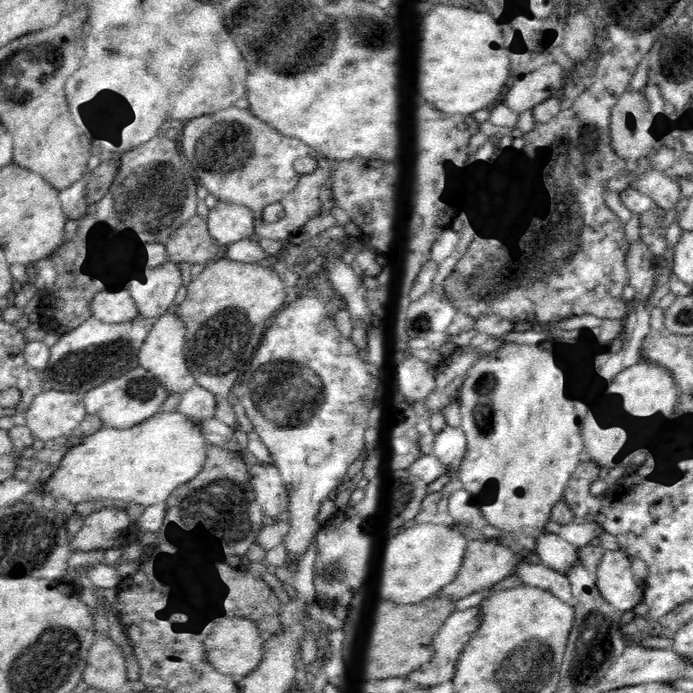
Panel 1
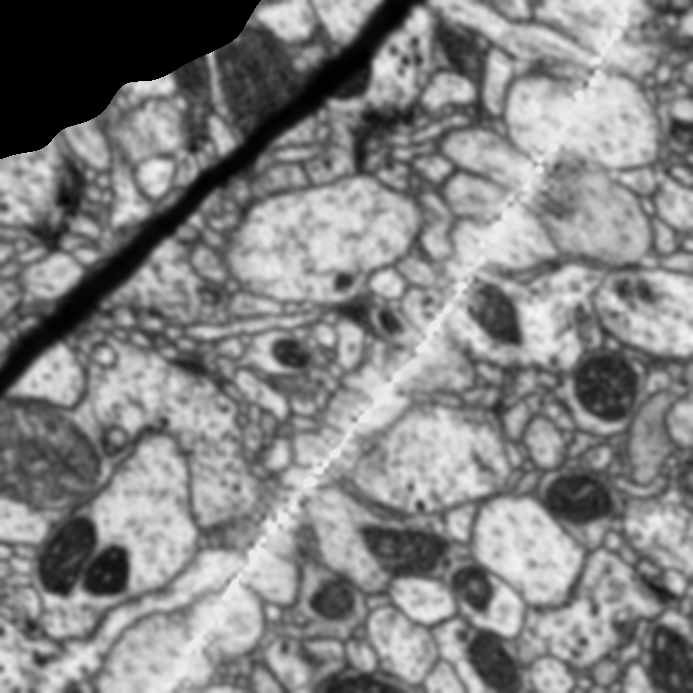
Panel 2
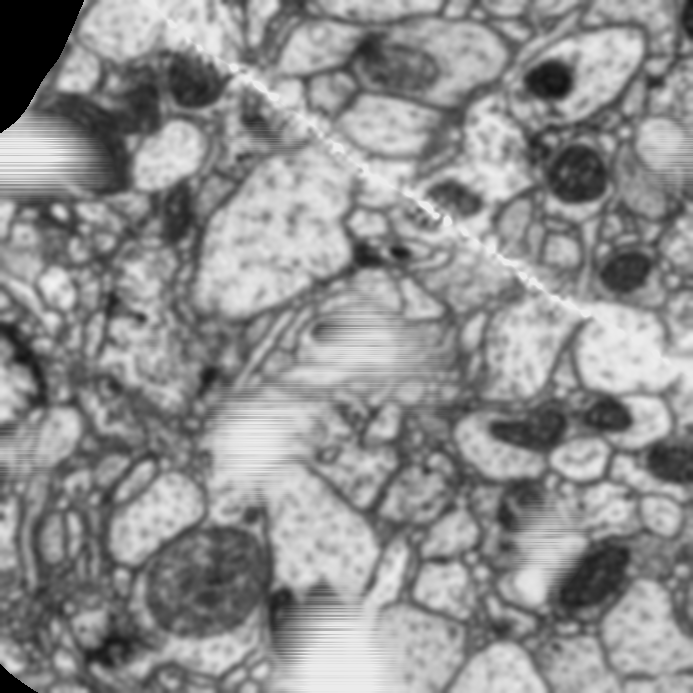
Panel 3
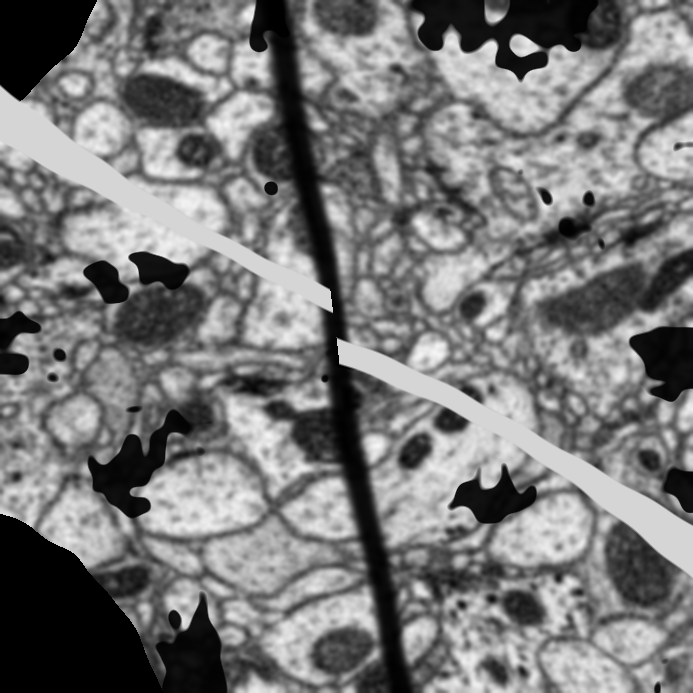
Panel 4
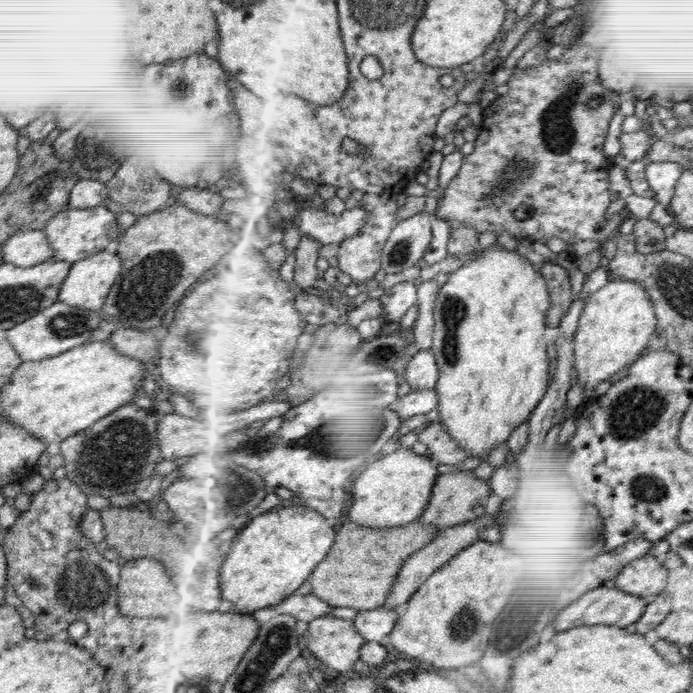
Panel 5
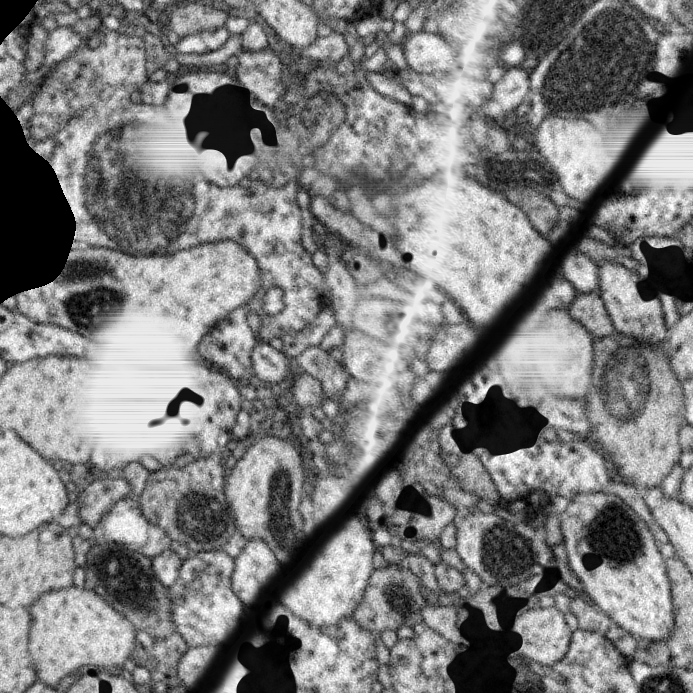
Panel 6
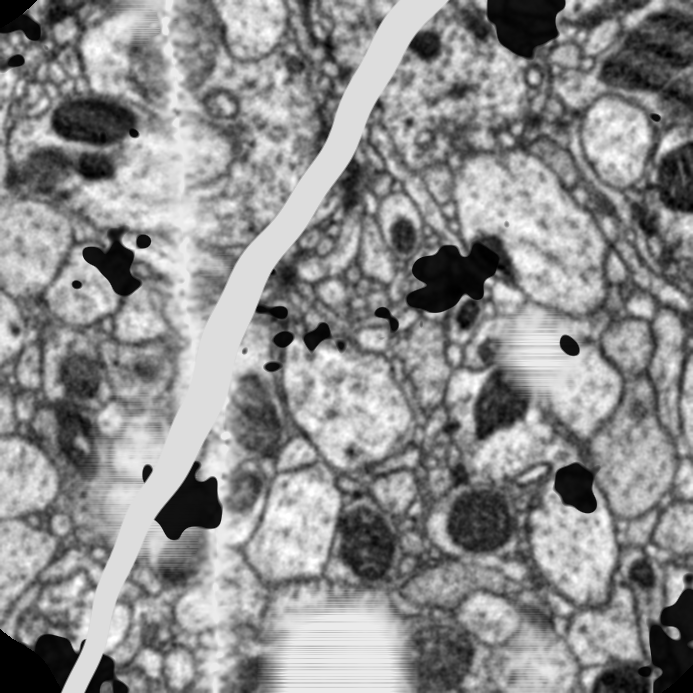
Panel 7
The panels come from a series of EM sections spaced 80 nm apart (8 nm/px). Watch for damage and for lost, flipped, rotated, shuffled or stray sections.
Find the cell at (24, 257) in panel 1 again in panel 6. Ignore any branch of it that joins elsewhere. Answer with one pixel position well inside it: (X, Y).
(73, 626)

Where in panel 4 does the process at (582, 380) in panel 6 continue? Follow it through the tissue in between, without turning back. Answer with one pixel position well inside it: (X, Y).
(337, 509)

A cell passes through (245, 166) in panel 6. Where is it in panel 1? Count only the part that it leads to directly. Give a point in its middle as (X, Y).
(461, 64)

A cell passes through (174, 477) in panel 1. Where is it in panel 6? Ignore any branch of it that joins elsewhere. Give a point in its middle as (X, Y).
(325, 562)

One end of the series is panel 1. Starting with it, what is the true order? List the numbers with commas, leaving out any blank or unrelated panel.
1, 4, 5, 7, 2, 3, 6

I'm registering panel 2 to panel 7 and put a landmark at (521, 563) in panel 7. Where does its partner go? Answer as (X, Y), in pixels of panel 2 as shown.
(660, 370)

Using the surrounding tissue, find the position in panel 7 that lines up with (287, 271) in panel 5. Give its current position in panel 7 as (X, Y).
(334, 327)

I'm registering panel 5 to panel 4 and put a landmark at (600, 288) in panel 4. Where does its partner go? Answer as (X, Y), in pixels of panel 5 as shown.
(502, 166)

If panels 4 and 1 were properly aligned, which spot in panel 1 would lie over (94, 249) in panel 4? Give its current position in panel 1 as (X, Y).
(114, 483)

